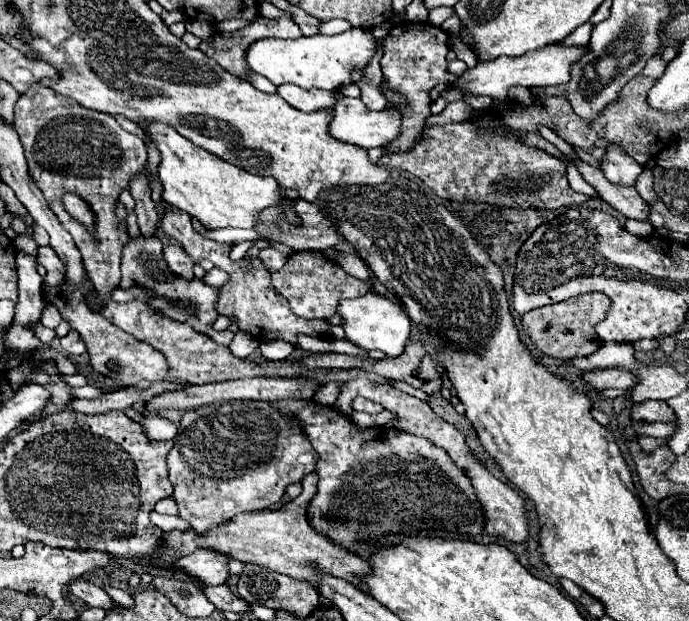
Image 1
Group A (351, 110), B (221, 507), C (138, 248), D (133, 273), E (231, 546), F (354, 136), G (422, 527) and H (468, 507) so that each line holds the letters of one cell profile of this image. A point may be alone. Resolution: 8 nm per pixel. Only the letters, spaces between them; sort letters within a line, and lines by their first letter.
A F
B
C D
E
G H

